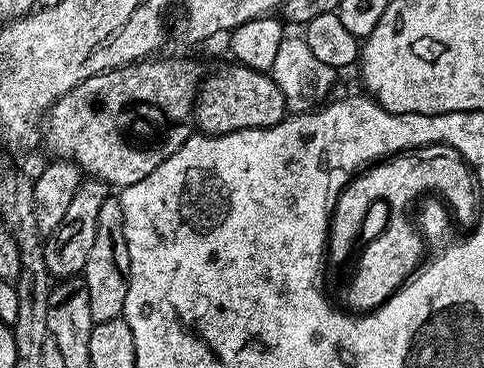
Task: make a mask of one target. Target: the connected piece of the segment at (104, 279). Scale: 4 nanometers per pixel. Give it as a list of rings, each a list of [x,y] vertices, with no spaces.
[[[108,196],[105,204],[101,204],[101,212],[97,215],[97,236],[93,236],[93,249],[89,252],[89,260],[85,264],[81,275],[89,288],[89,309],[93,311],[93,320],[101,323],[114,318],[123,317],[125,308],[125,292],[129,292],[127,283],[127,269],[129,268],[129,248],[125,240],[125,220],[123,219],[123,209],[118,197]]]

